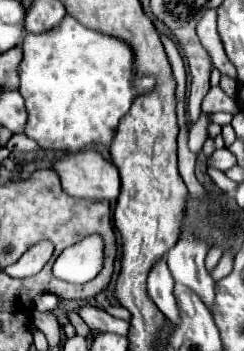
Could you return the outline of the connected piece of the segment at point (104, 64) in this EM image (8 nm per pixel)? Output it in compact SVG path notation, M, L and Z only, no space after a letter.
M71 16L45 34L25 34L19 82L29 114L25 134L41 148L59 152L79 152L95 142L109 146L133 98L155 86L151 76L133 76L133 50L125 42L93 32Z

